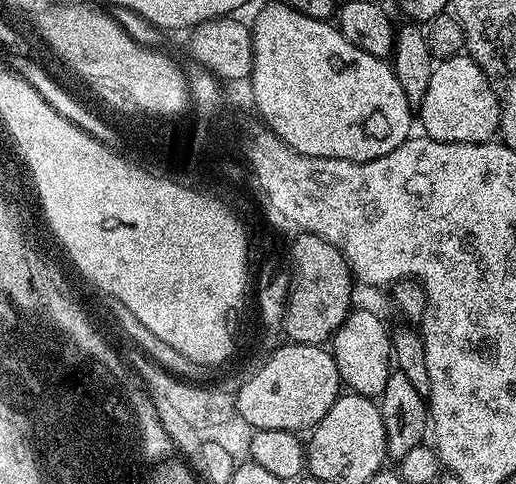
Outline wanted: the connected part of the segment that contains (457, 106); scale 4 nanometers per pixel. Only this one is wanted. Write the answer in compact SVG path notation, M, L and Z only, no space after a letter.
M455 55L439 60L431 68L425 89L421 90L421 132L434 141L448 143L480 143L491 140L496 133L496 102L494 92L468 55Z

